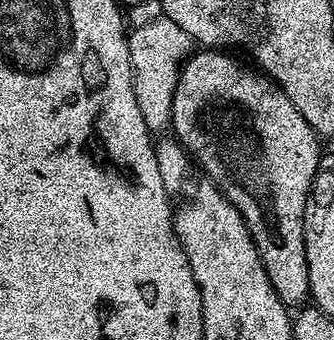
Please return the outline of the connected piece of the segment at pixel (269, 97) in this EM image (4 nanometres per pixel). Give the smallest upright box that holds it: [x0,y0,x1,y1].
[171,48,315,308]

